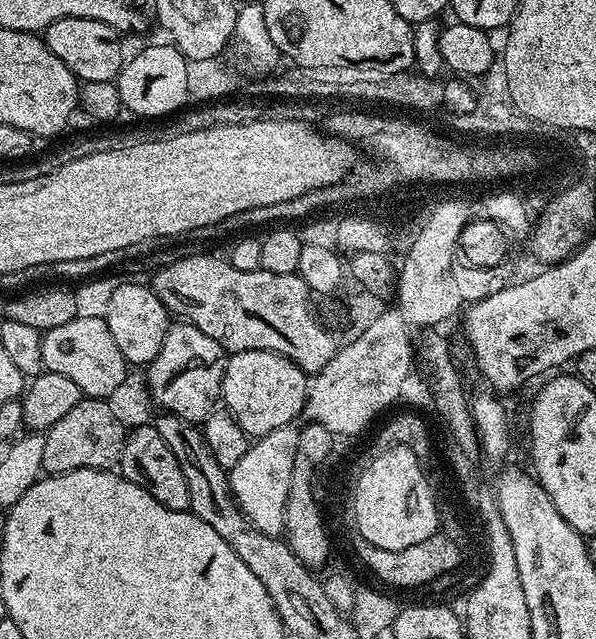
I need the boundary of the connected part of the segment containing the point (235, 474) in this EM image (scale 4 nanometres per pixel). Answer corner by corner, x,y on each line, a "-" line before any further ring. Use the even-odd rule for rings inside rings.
295,424
278,427
278,431
270,431
266,435
255,438
249,444
246,455
234,466
228,474
228,482
232,488
232,495
248,522
267,537
279,538
284,531
284,512
290,495
290,483
294,475
294,451
298,451
298,435
300,429

